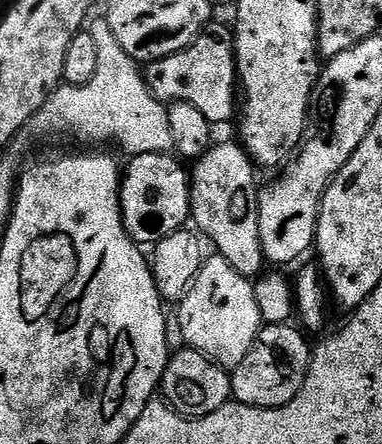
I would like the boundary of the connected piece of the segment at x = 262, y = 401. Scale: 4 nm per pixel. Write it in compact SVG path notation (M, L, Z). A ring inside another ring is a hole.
M262 325L255 344L251 344L251 352L243 356L243 364L231 371L232 397L236 401L242 402L245 406L252 406L255 410L278 410L295 400L309 371L311 342L309 346L308 340L304 338L306 335L294 326Z

